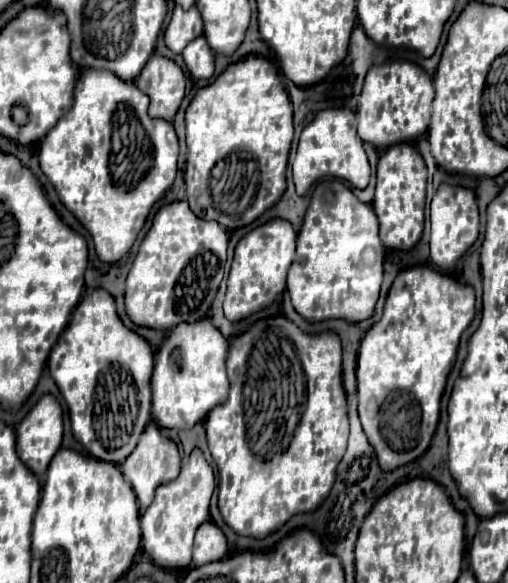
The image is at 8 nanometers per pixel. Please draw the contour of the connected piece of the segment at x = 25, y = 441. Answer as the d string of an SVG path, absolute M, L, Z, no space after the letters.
M44 394L38 404L24 416L24 420L16 428L16 450L20 460L38 476L42 476L62 444L62 408L52 394Z

